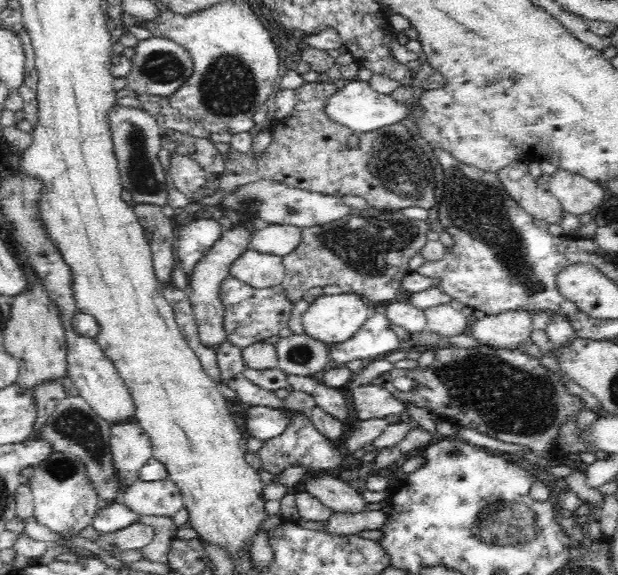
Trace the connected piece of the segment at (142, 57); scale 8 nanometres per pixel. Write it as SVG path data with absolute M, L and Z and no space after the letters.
M146 35L139 37L132 57L132 70L126 76L128 87L138 95L149 94L168 98L184 86L193 74L194 64L188 50L168 38Z

